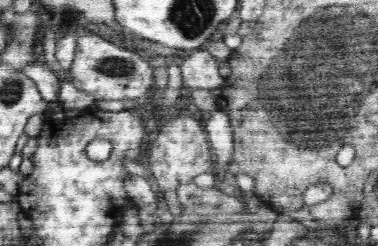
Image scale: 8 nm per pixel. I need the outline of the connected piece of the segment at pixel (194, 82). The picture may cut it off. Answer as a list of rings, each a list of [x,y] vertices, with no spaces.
[[[193,49],[180,60],[183,87],[194,89],[223,88],[224,78],[219,74],[219,60],[205,54],[204,50]]]

